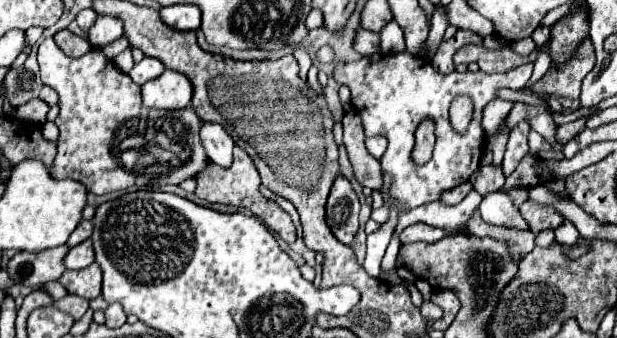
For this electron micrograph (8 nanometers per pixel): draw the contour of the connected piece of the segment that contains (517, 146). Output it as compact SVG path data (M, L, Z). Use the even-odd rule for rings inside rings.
M522 121L518 127L514 127L510 131L506 155L504 155L504 161L502 161L504 177L514 173L514 169L518 167L518 161L522 161L522 157L528 153L528 131L530 131L530 125L526 121Z

